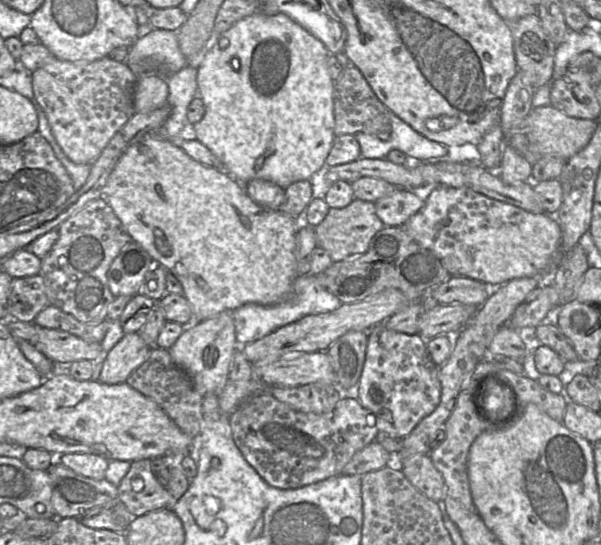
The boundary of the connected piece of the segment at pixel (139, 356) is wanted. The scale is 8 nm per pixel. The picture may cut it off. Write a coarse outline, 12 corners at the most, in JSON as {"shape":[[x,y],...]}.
{"shape":[[138,332],[107,354],[98,380],[125,383],[151,349]]}

